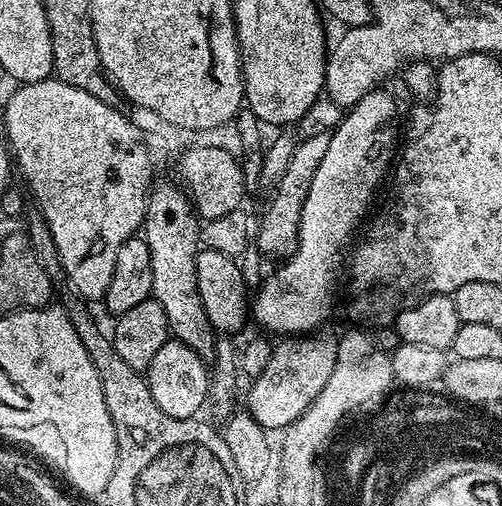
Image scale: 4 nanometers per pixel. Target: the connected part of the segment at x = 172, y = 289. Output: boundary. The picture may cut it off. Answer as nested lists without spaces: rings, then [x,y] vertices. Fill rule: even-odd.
[[[157,182],[148,192],[148,212],[144,214],[142,238],[150,249],[150,267],[154,273],[151,298],[156,299],[166,312],[171,338],[194,349],[205,361],[212,361],[218,332],[212,327],[210,317],[206,317],[202,293],[198,293],[196,268],[202,220],[196,214],[187,190],[177,187],[172,183]]]

